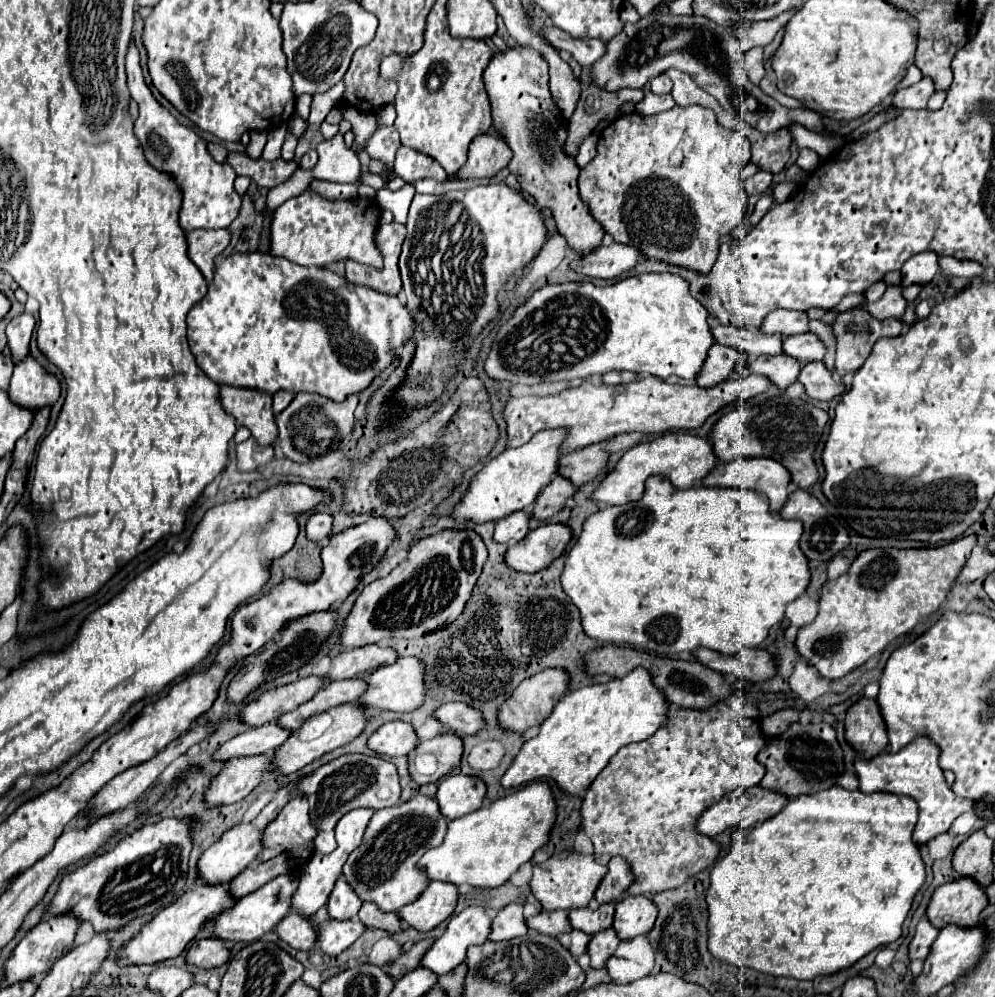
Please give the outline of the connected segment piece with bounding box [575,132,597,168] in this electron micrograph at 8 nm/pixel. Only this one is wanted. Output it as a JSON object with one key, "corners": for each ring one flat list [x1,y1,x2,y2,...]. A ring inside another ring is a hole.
{"corners":[[593,132,589,136,585,136,583,142,579,144,579,154,575,156,579,168,583,168,587,164,587,160,591,160,595,156,595,144,597,144,597,136]]}

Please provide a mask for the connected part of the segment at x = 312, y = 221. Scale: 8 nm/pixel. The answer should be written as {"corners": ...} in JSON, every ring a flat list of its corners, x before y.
{"corners":[[311,190,281,204,271,222,271,254,283,256,301,266,327,266,341,258,353,258,361,264,371,264,381,268,381,254,375,246,375,230,379,226,379,204,375,200,355,198,355,200,325,200]]}

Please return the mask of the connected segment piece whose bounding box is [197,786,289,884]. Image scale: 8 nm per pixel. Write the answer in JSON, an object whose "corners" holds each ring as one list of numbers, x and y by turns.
{"corners":[[289,786,281,788,277,796,259,812,259,816,253,822,237,824,231,830,227,830,219,842,215,842,199,860,199,878,207,884,219,884,219,882,231,882,239,872,243,872,251,862,255,862,255,856,263,852,263,828,277,816,277,812,287,804]]}

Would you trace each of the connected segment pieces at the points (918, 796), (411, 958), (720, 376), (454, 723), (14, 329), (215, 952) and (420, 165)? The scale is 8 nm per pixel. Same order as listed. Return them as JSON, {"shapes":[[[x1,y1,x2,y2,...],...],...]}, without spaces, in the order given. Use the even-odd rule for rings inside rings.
{"shapes":[[[917,736,913,740,913,744,907,744,905,748,901,748,895,754,885,750,869,760,857,756,855,770,859,776,859,790,865,794,883,790,883,792,893,792,893,794,907,794,917,800,919,820,913,830,913,840,917,844,925,844,931,838,935,838,937,834,947,832,951,822,959,814,971,810,971,804,975,804,975,800,967,800,967,798,955,796,955,792,951,792,949,784,945,782,943,770,939,770,939,748,935,748,935,744,931,740,927,740,927,736]],[[425,938,425,940,417,942,417,944,413,944,407,952,403,952,403,956,401,956,399,960,395,960,395,962,391,964,389,974,395,976,395,980,397,980,397,978,401,978,403,974,415,970,415,968,419,966,419,960,423,958,423,952,427,952,427,948,431,948,433,942,435,942,433,938]],[[723,344,711,346,705,366,697,376,697,384,705,388,721,384,731,376,731,372,735,372,735,364,749,364,749,358,737,348,729,348]],[[447,702,435,710,435,718,439,718,445,726,455,730,457,734,477,734,485,728,483,716,475,712,469,704,463,702]],[[23,312,7,324,7,338,9,338,15,364,29,354,29,338,31,338,33,326,35,326,35,318,31,312]],[[215,936,195,940,187,950,187,960,201,968,221,966,229,958,231,958,231,950,227,948,227,944,223,944,223,940,215,940]],[[401,146,395,158,395,172,409,184,423,180,423,178,435,178,435,180,447,180,447,174,435,160,429,156,423,156,421,152,415,152,407,146]]]}

